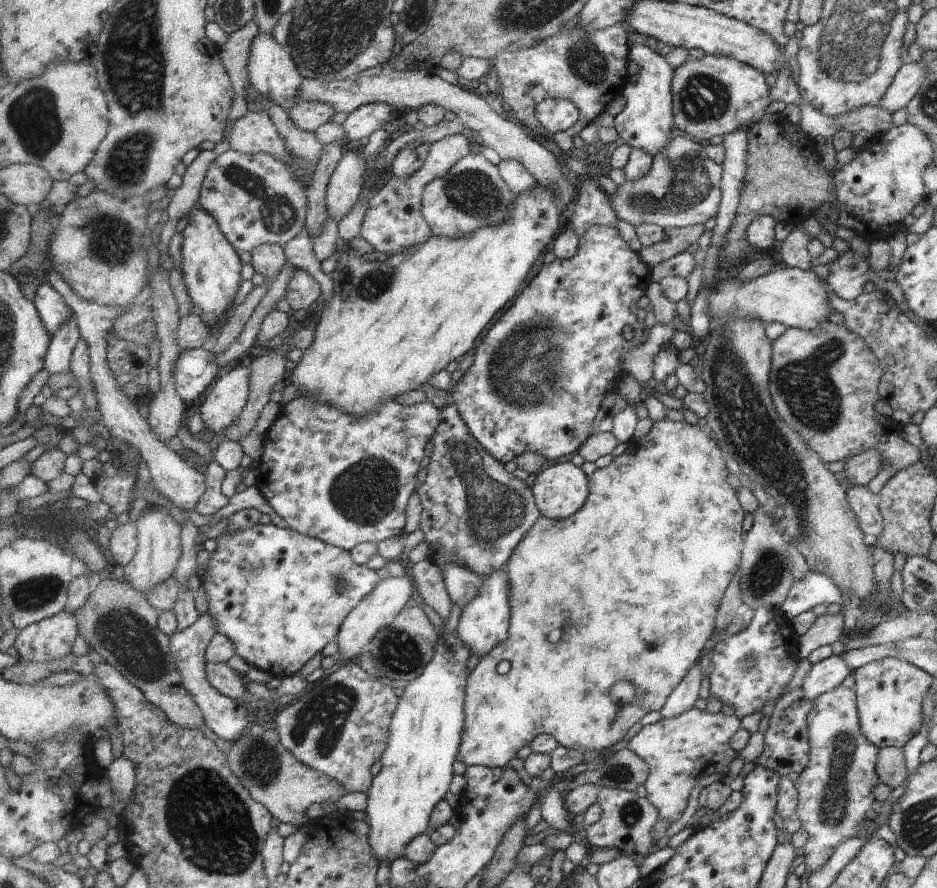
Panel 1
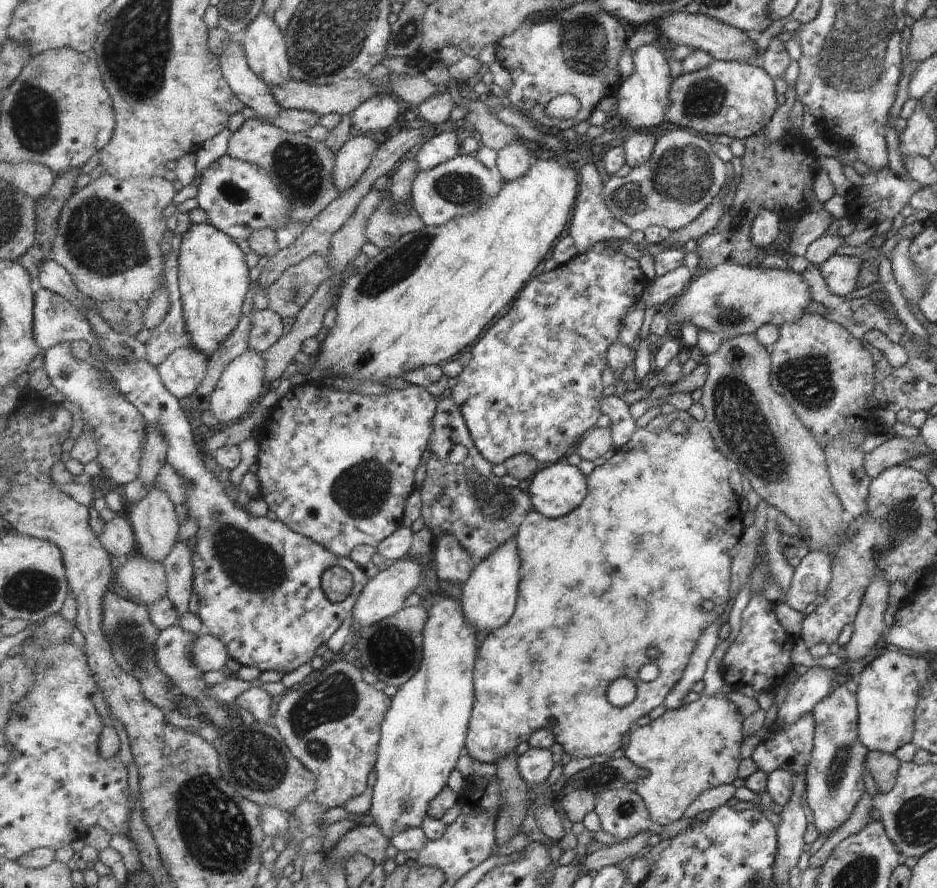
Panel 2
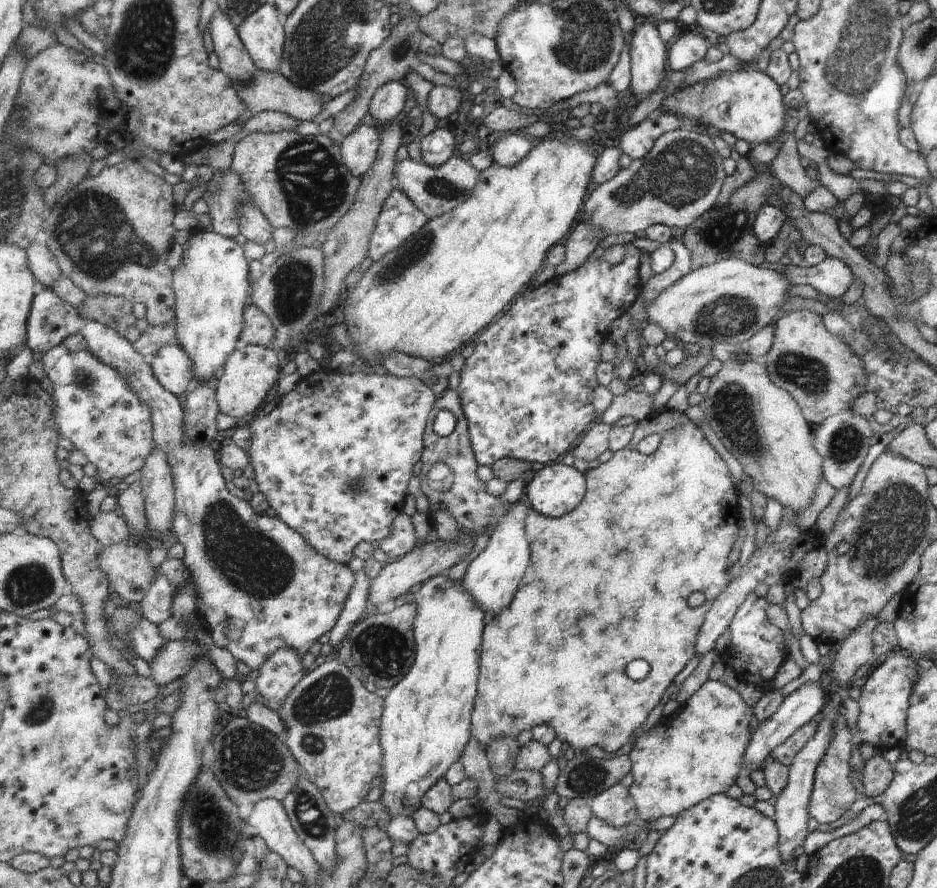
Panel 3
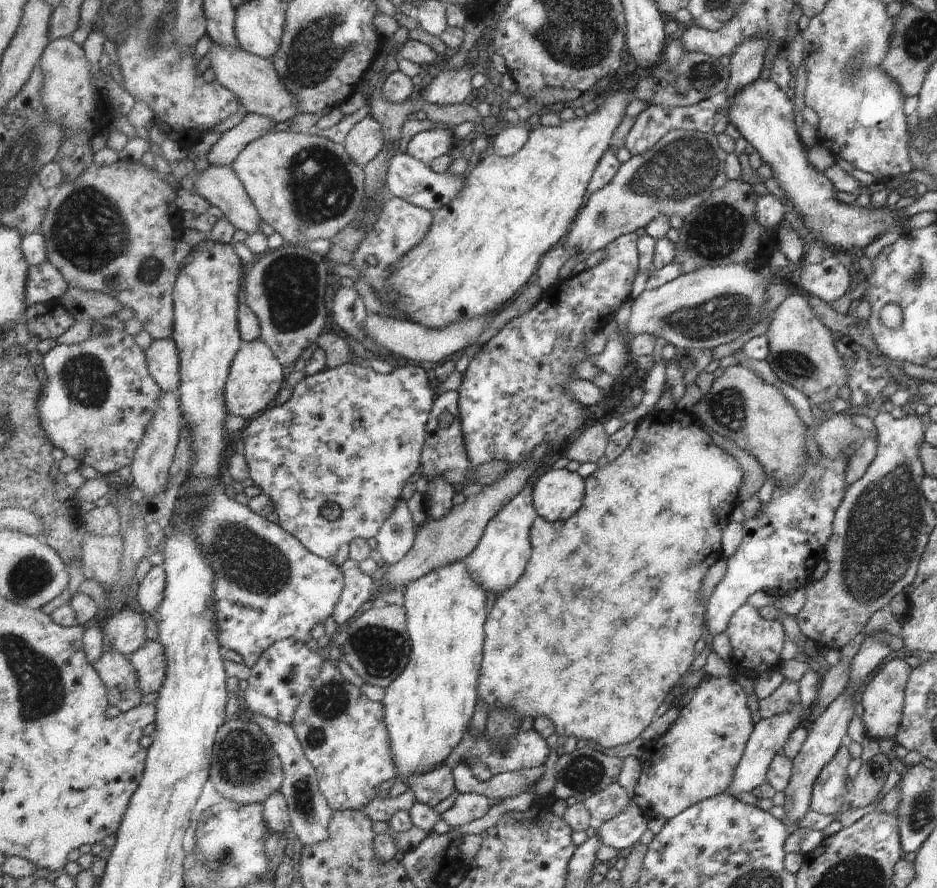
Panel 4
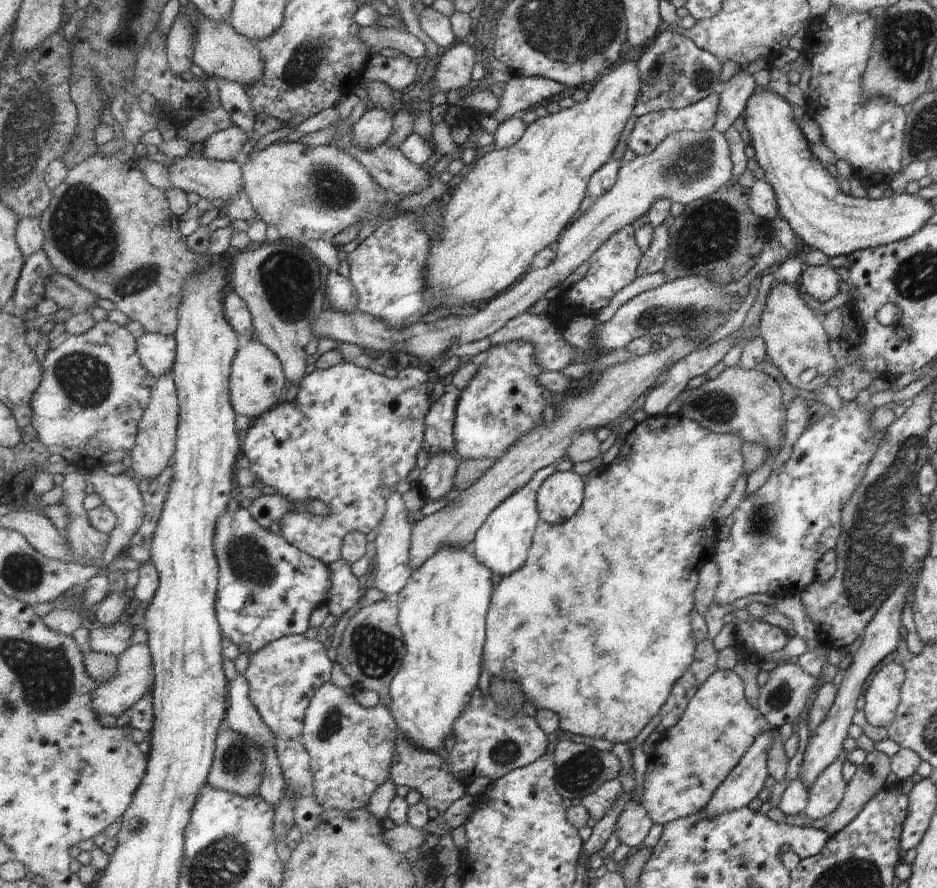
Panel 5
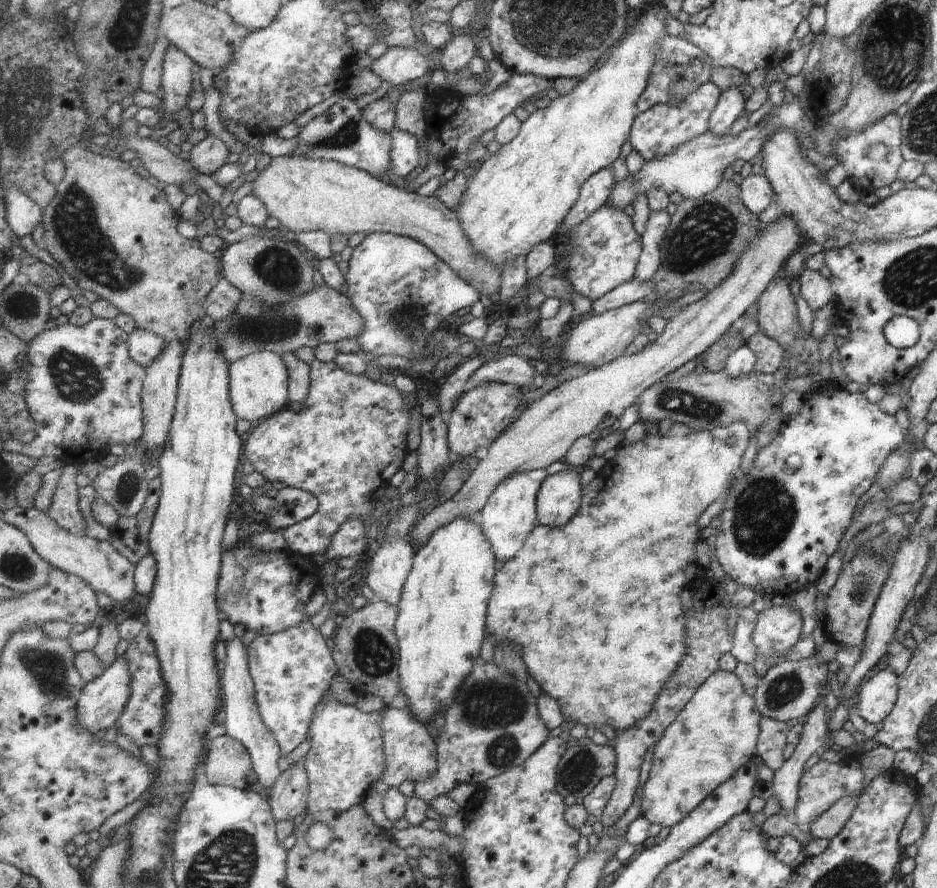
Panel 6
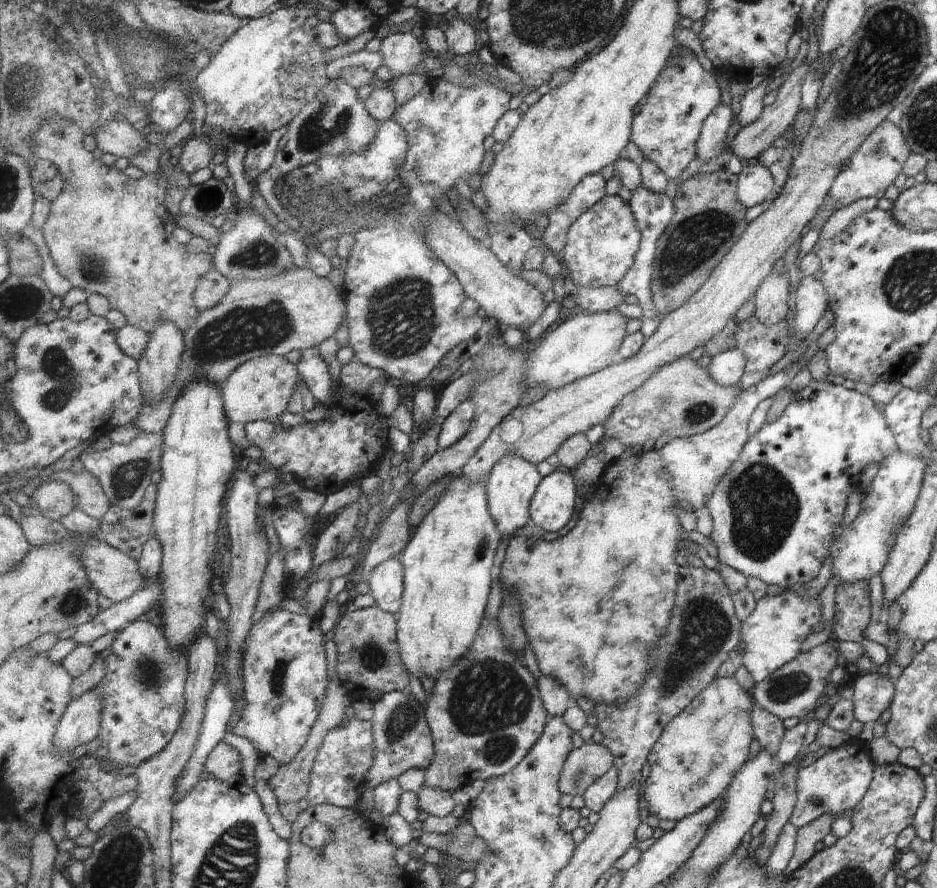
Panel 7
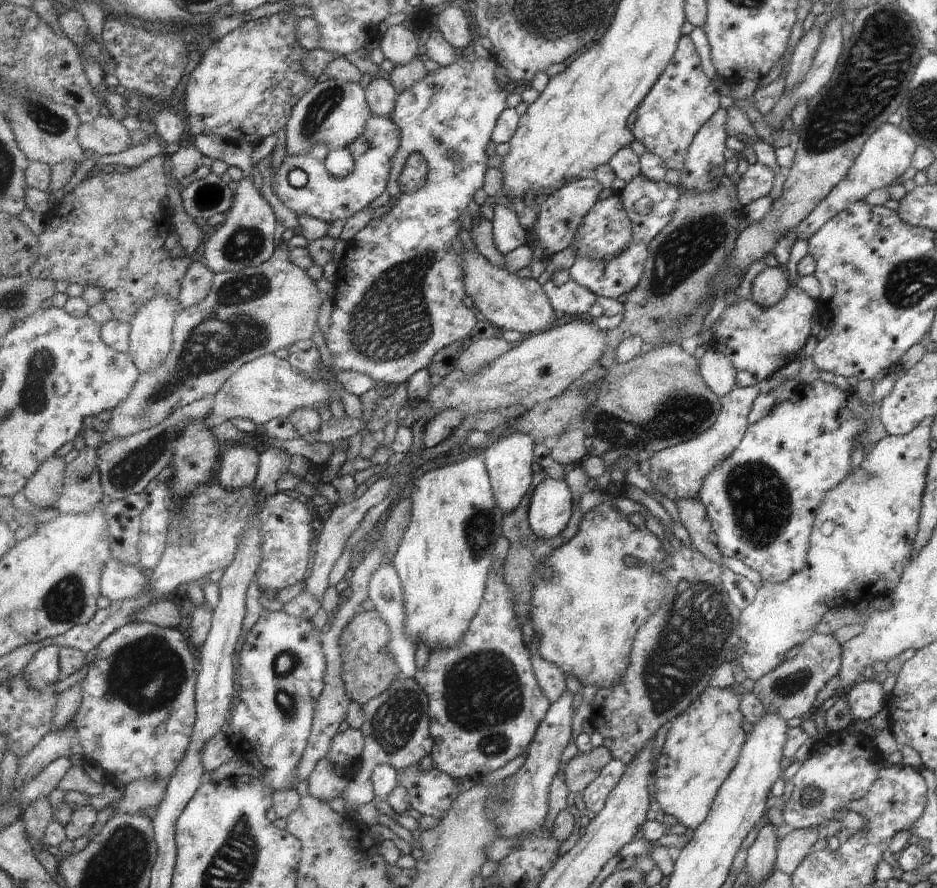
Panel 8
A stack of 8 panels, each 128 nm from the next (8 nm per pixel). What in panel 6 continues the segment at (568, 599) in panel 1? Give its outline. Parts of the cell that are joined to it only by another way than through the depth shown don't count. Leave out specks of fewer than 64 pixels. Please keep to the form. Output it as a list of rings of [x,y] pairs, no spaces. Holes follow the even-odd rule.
[[[681,422],[673,423],[669,431],[650,435],[626,443],[616,449],[616,456],[596,473],[597,476],[583,488],[583,498],[576,517],[569,526],[549,527],[538,525],[527,538],[521,552],[516,558],[503,562],[504,566],[496,573],[495,591],[488,609],[488,632],[494,646],[501,640],[515,642],[525,652],[525,663],[543,693],[559,700],[565,720],[579,722],[584,728],[596,728],[609,725],[616,732],[633,728],[637,722],[647,718],[647,714],[655,708],[659,694],[663,692],[669,678],[679,670],[687,648],[687,622],[685,610],[681,606],[681,592],[687,584],[687,568],[697,564],[697,520],[703,511],[717,498],[723,496],[731,480],[736,478],[735,472],[741,466],[741,458],[745,456],[751,432],[743,422],[733,422],[731,426],[716,427],[711,431],[697,431]]]

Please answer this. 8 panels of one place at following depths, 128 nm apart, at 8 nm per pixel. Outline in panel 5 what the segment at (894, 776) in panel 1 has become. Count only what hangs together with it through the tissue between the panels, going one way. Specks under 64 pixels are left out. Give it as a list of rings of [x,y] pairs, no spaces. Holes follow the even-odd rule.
[[[874,750],[867,753],[863,763],[857,765],[855,774],[846,784],[842,800],[830,814],[827,824],[821,829],[822,832],[831,837],[842,830],[889,780],[889,755]]]

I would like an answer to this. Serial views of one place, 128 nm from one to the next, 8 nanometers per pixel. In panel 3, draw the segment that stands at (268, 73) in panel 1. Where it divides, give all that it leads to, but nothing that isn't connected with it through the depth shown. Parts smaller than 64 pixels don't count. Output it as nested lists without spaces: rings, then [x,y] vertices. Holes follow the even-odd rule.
[[[265,4],[238,27],[254,64],[265,71],[279,71],[287,43],[284,16],[275,4]]]

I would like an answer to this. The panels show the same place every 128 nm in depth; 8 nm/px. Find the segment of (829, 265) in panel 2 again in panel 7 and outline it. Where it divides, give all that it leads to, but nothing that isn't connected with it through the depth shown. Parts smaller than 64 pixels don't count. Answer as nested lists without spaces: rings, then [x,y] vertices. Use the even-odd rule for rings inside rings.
[[[809,276],[801,278],[797,290],[795,290],[795,304],[793,308],[786,312],[786,315],[777,323],[762,323],[755,315],[747,316],[743,320],[736,320],[732,338],[734,349],[736,349],[744,359],[744,368],[740,377],[739,388],[747,389],[757,385],[769,376],[769,370],[789,346],[795,347],[801,343],[813,330],[817,320],[826,308],[826,295],[819,281]]]

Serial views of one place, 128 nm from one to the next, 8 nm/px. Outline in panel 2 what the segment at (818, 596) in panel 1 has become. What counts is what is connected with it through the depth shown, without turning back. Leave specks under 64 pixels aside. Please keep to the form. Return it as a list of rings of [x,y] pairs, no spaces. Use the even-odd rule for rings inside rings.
[[[816,549],[805,554],[794,568],[787,595],[784,596],[784,604],[794,612],[801,613],[802,619],[805,617],[803,613],[807,612],[811,607],[813,599],[825,593],[827,584],[830,582],[831,560],[829,551]]]

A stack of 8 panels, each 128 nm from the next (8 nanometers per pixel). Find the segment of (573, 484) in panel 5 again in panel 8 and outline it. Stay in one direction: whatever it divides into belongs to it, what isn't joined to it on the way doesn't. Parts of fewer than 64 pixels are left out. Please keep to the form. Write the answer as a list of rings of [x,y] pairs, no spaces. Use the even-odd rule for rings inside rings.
[[[551,477],[535,486],[530,498],[529,522],[539,538],[559,536],[573,515],[573,496],[564,479]]]

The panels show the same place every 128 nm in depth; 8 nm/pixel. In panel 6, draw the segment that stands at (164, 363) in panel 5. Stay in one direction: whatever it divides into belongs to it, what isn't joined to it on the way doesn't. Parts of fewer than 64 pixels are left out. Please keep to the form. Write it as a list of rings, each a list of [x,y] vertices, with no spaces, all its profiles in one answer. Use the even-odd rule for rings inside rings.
[[[136,329],[128,334],[128,346],[133,360],[147,369],[163,353],[167,342],[163,338],[144,329]]]

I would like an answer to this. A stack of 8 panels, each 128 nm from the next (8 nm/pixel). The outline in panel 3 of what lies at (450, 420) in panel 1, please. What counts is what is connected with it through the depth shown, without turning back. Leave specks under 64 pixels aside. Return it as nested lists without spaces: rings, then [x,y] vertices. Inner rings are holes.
[[[446,389],[445,395],[441,396],[433,408],[431,419],[437,416],[439,410],[450,411],[457,418],[456,429],[448,436],[441,438],[439,434],[435,434],[433,430],[432,420],[428,423],[426,436],[424,439],[425,449],[422,454],[422,472],[420,478],[422,480],[421,491],[427,496],[430,504],[429,511],[435,512],[438,509],[448,509],[450,514],[457,520],[458,525],[463,531],[474,534],[474,538],[482,532],[488,532],[489,536],[505,517],[505,514],[512,508],[513,503],[501,504],[499,496],[495,497],[487,494],[485,484],[477,478],[476,456],[472,448],[472,440],[470,438],[468,419],[466,418],[464,408],[460,400],[460,394],[457,390]],[[435,464],[444,464],[449,467],[451,474],[441,481],[429,480],[429,470]]]

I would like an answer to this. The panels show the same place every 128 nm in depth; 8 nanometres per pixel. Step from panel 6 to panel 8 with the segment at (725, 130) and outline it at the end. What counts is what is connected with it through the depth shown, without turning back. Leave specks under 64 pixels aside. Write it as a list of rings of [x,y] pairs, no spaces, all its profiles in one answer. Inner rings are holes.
[[[719,109],[697,130],[689,147],[685,168],[679,175],[679,185],[701,192],[711,190],[717,184],[709,182],[715,172],[721,171],[726,161],[722,155],[726,135],[725,110]]]

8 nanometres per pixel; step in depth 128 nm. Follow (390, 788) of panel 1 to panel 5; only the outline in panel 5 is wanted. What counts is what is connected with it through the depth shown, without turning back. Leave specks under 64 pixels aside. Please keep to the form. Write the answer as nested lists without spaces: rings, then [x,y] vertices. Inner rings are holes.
[[[469,546],[463,547],[442,547],[432,558],[429,558],[423,566],[414,570],[414,574],[411,576],[407,587],[395,598],[400,604],[400,614],[398,617],[398,624],[405,636],[406,643],[406,656],[402,665],[402,670],[399,675],[393,680],[391,694],[393,703],[390,710],[396,718],[398,730],[400,736],[405,740],[412,741],[417,747],[422,749],[431,750],[435,753],[444,754],[445,738],[449,734],[453,734],[453,724],[457,721],[457,718],[461,717],[461,712],[469,705],[472,694],[475,693],[479,686],[479,676],[481,676],[481,667],[484,664],[484,647],[486,644],[486,626],[488,621],[488,613],[492,606],[492,597],[494,594],[495,582],[493,582],[493,572],[482,563],[471,551],[467,550]]]

